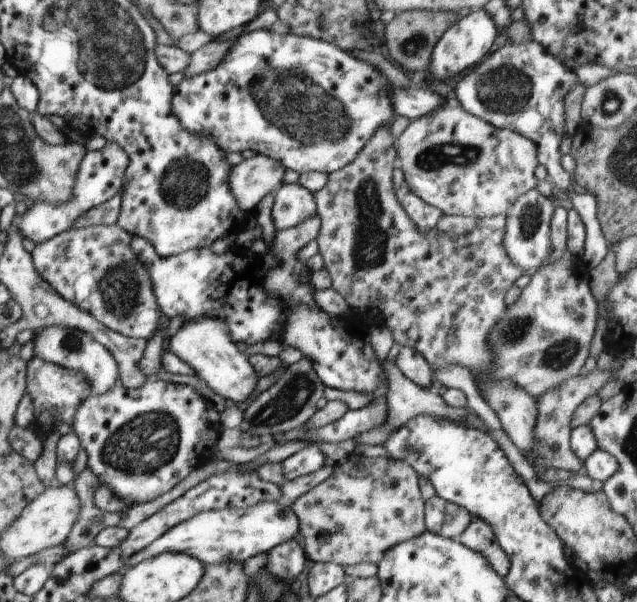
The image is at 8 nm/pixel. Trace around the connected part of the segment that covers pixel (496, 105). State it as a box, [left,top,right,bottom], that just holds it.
[456,41,609,269]

